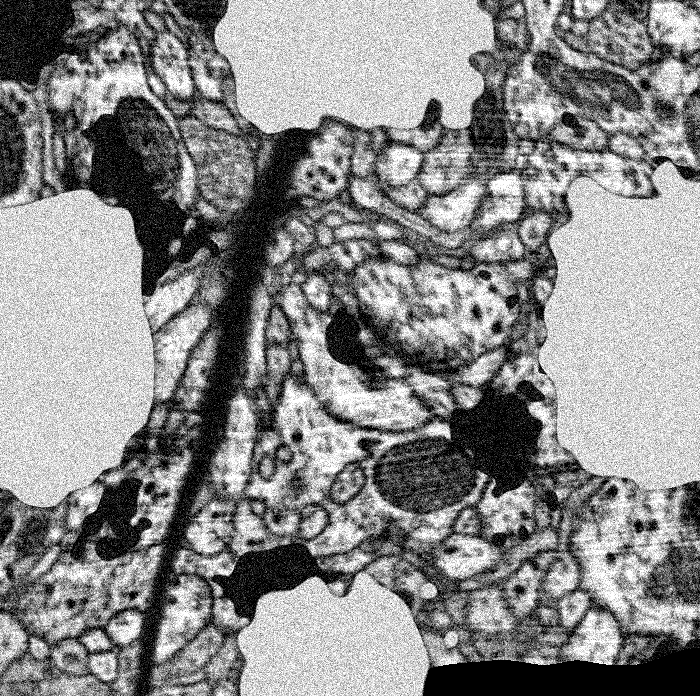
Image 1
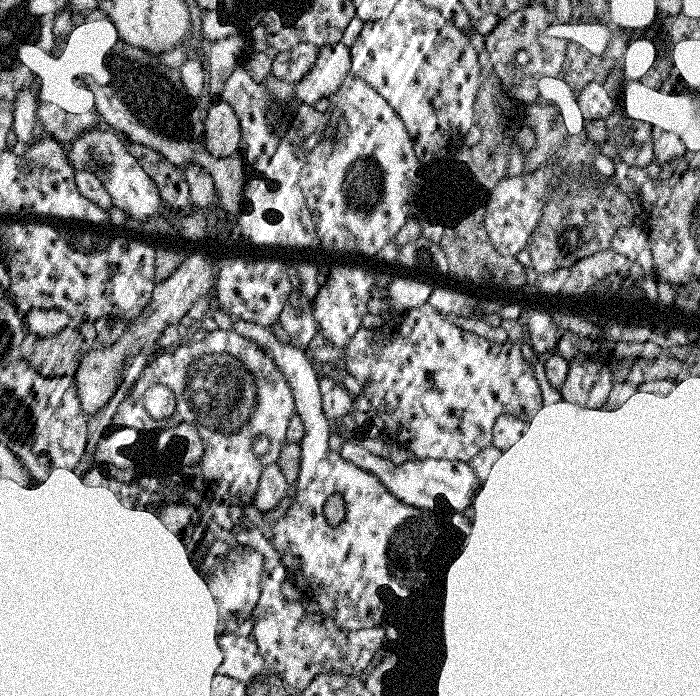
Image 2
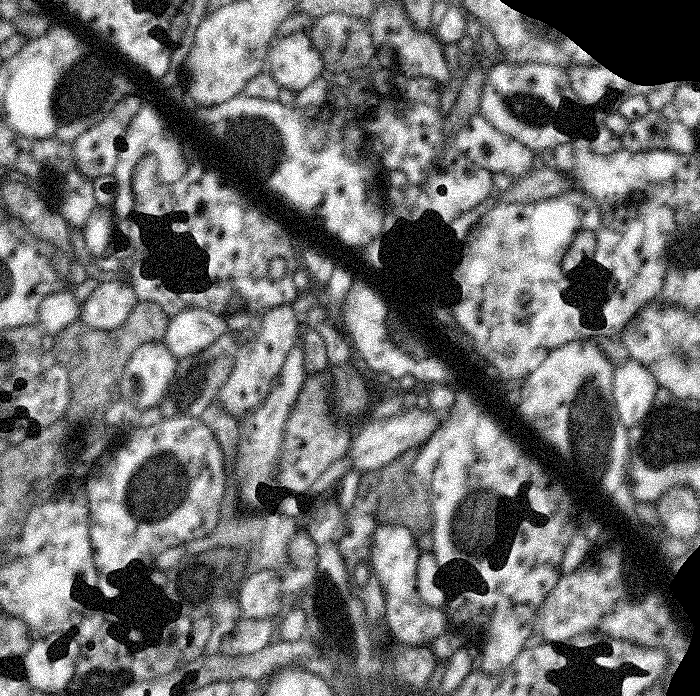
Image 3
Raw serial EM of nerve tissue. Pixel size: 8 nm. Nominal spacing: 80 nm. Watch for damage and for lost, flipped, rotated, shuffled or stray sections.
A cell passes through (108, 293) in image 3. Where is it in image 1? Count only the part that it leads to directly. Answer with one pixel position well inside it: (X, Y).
(450, 211)

